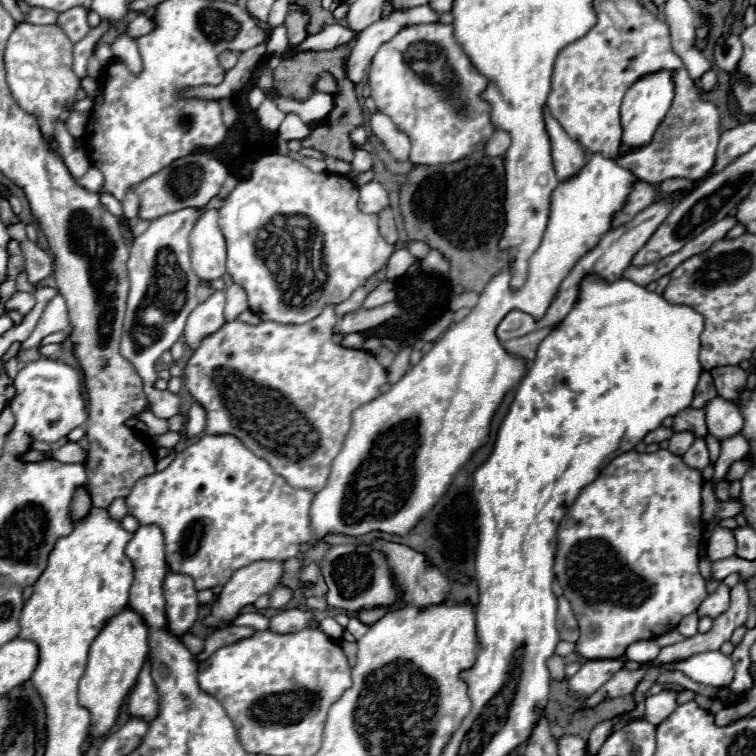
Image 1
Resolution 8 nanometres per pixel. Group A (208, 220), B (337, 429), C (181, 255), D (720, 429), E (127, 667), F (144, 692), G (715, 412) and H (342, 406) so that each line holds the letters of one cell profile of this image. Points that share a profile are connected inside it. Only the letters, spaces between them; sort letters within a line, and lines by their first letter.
A
B H
C
D G
E
F

